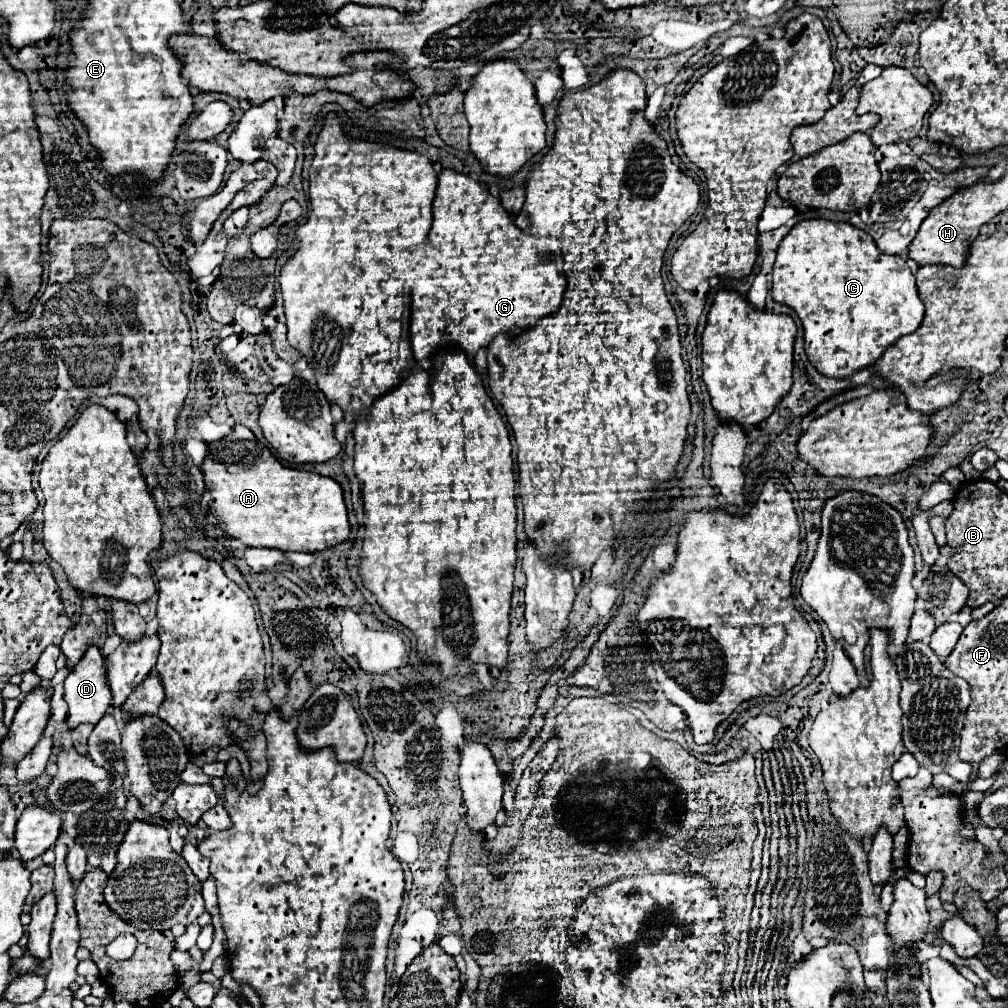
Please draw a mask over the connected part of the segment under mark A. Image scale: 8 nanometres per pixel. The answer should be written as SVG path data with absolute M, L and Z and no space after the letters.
M237 425L231 435L211 445L209 455L201 467L205 483L211 491L209 509L217 513L217 519L227 525L227 535L241 539L247 547L271 547L281 551L307 551L319 553L349 539L351 525L347 519L347 507L341 485L325 475L285 467L267 447L261 447L251 429Z

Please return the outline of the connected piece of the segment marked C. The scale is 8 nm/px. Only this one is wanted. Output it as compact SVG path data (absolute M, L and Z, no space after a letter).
M805 219L805 221L799 221L797 225L793 225L793 229L781 239L781 243L777 247L777 259L775 259L775 267L773 267L773 299L795 309L795 313L799 315L799 319L803 323L803 331L805 331L805 353L807 353L809 361L817 367L817 371L821 371L823 375L829 375L829 377L849 377L851 373L873 365L889 345L893 345L899 337L913 333L923 319L923 303L917 295L915 277L913 277L911 269L907 267L907 263L899 255L881 253L875 245L873 237L867 231L853 227L849 223L843 223L843 221L835 223L835 221L827 221L827 219Z

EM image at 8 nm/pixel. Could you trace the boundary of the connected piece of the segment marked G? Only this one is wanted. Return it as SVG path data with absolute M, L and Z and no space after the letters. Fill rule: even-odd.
M329 113L323 119L323 129L321 129L321 133L317 137L317 143L313 147L315 147L315 157L313 157L313 163L311 163L311 169L309 169L309 183L313 183L313 191L309 191L311 215L309 215L309 219L305 223L297 225L297 229L295 229L297 249L287 259L287 263L281 267L279 283L281 283L283 303L285 303L289 343L299 353L303 353L307 357L309 365L315 369L317 385L321 387L321 391L325 391L325 397L329 401L335 401L337 405L341 405L343 411L351 411L353 415L365 413L369 409L369 405L379 395L383 395L389 389L397 387L401 383L401 379L405 379L405 375L409 375L411 367L415 365L415 359L423 369L429 369L431 367L429 357L433 353L437 353L437 351L443 351L447 345L463 349L467 353L467 357L473 359L475 353L479 351L479 347L487 347L487 343L493 339L493 335L497 335L501 331L519 333L519 331L535 325L537 319L557 311L557 307L561 305L567 281L565 281L565 273L563 273L563 257L561 257L559 241L555 237L549 237L549 235L545 237L545 235L523 233L513 223L511 213L505 211L501 201L497 197L493 197L485 187L481 187L469 175L457 173L453 169L443 169L439 173L439 183L437 183L435 167L427 157L423 157L417 151L397 149L393 145L385 145L385 143L379 143L379 141L347 137L337 113ZM333 259L341 259L341 261L335 265ZM409 291L411 291L411 323L409 323ZM321 315L325 315L327 319L331 319L335 323L339 323L337 319L341 319L341 327L321 327ZM409 333L411 333L413 353L411 353L411 347L409 347Z

